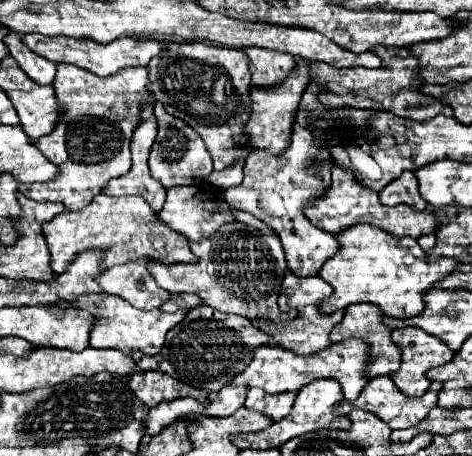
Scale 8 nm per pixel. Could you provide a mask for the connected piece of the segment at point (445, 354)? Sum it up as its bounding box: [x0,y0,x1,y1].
[390,327,456,397]

